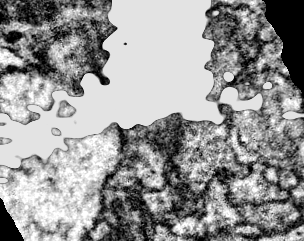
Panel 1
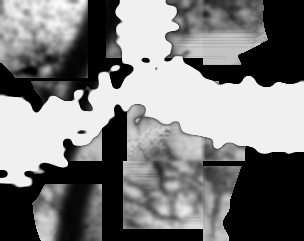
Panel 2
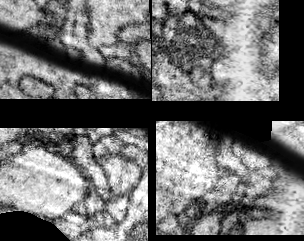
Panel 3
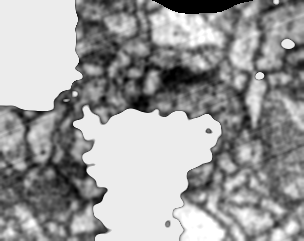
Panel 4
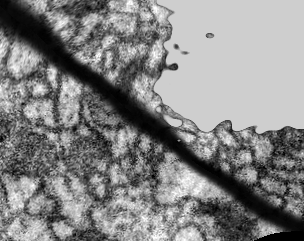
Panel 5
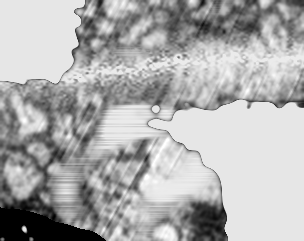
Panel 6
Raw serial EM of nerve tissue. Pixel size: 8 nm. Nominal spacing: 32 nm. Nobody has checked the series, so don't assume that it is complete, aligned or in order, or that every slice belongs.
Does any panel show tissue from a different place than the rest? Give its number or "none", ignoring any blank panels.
1

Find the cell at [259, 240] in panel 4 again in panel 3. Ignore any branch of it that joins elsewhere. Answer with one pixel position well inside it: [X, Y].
[118, 209]

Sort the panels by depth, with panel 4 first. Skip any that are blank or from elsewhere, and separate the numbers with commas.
4, 3, 5, 2, 6

